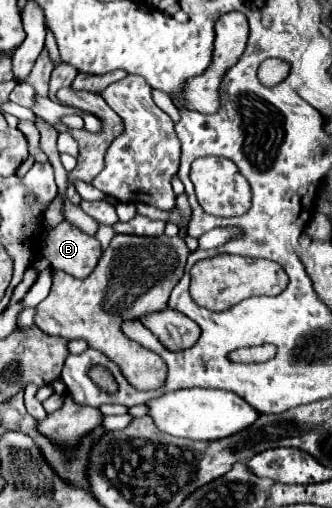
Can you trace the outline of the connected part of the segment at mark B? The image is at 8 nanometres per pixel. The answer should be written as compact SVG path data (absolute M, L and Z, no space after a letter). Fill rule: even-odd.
M62 221L48 229L41 238L41 254L58 271L66 271L76 279L88 277L100 261L102 247L92 235L82 233L70 221Z

